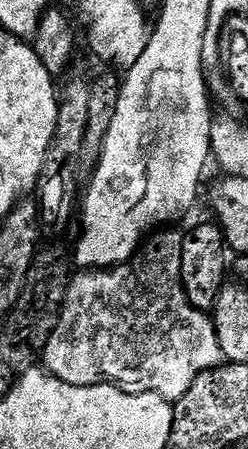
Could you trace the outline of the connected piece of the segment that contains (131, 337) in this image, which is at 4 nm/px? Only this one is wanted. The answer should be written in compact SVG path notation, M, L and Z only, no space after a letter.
M176 229L157 230L151 236L152 241L150 239L145 242L127 263L121 263L119 267L84 269L76 273L80 275L73 274L71 276L60 320L54 329L54 333L50 333L50 341L46 345L42 356L43 366L50 375L58 377L70 385L78 385L79 387L93 387L99 383L111 383L114 387L121 387L126 393L137 395L138 393L150 393L153 391L161 395L163 399L175 401L181 399L188 392L190 385L194 385L194 381L202 373L212 371L225 362L224 353L219 347L219 339L213 330L213 316L199 311L194 305L190 305L190 301L186 297L182 285L182 245L184 244L185 232L183 230L172 230Z

